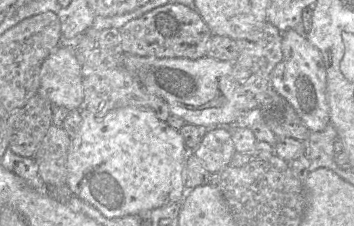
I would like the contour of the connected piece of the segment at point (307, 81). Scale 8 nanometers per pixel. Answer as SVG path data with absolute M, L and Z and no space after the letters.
M289 29L283 32L282 52L282 60L276 65L270 75L273 90L288 101L311 132L322 131L331 123L327 100L326 69L320 51L308 41L304 33L298 33L295 29Z

